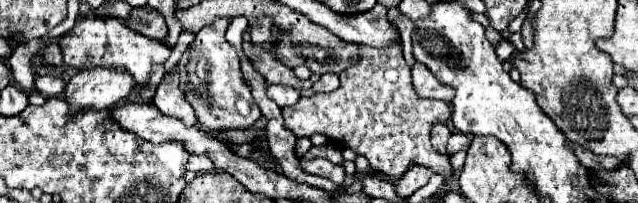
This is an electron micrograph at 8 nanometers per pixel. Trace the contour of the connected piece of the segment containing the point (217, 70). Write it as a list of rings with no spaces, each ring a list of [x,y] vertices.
[[[215,19],[211,25],[203,27],[193,45],[187,47],[179,61],[181,89],[187,101],[193,105],[199,125],[205,131],[211,129],[249,129],[261,111],[251,95],[249,85],[243,85],[241,63],[237,51],[225,41],[225,31],[229,27],[227,19]]]

